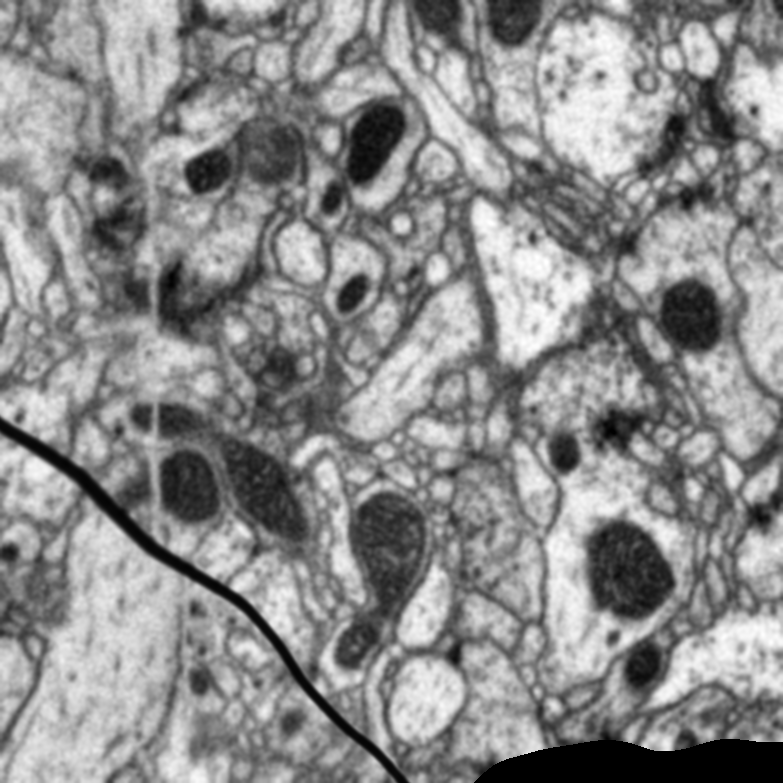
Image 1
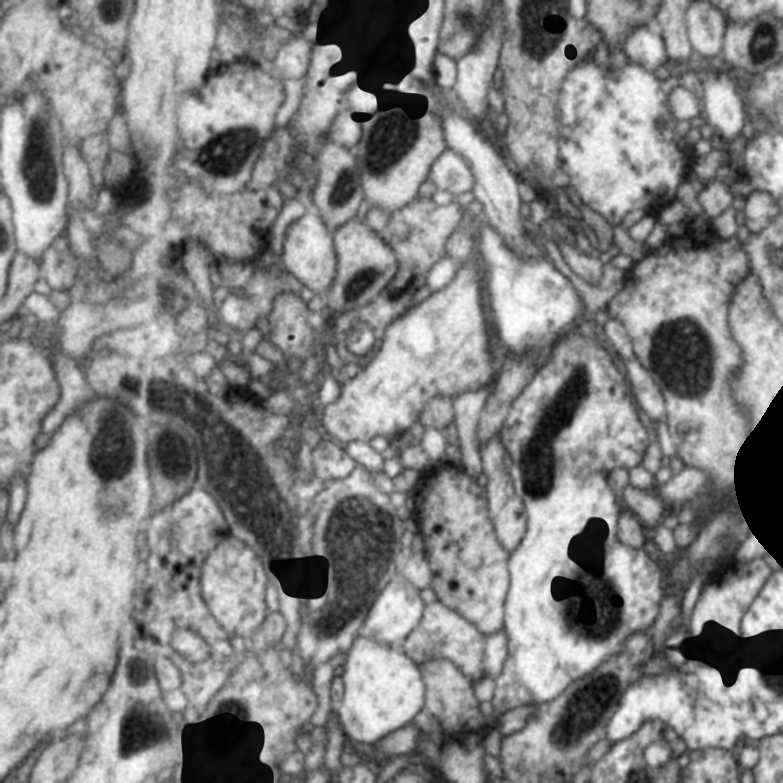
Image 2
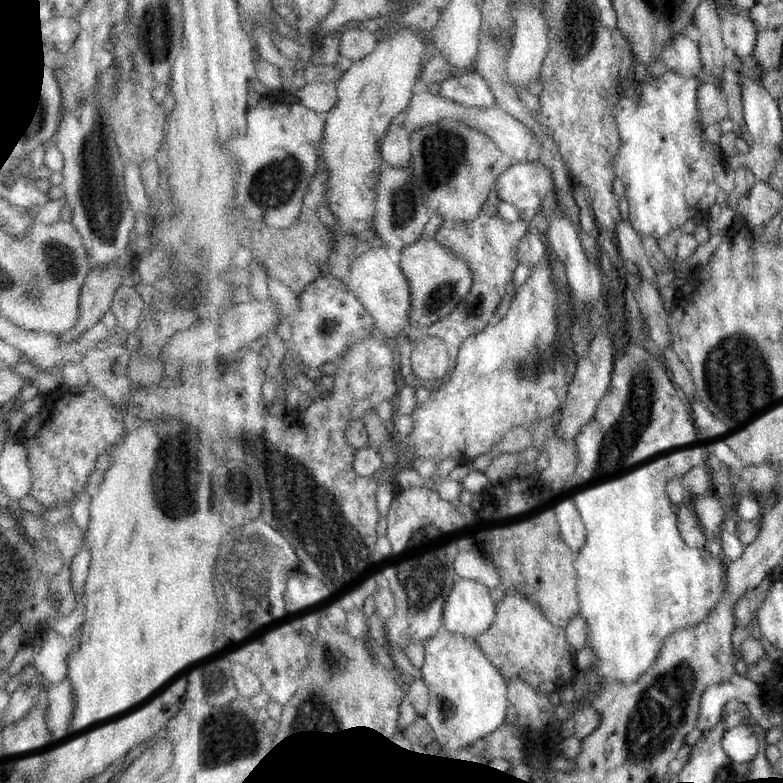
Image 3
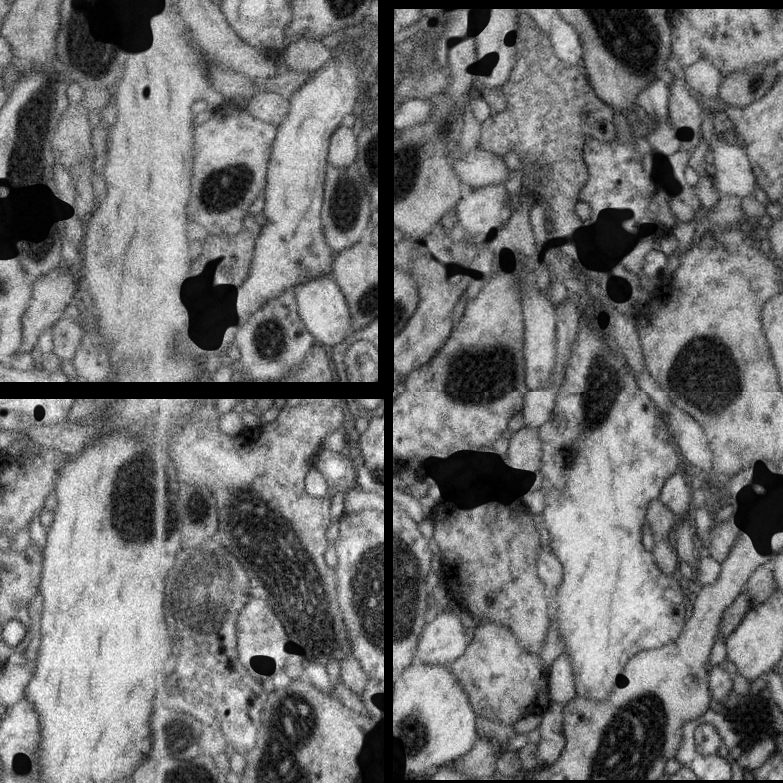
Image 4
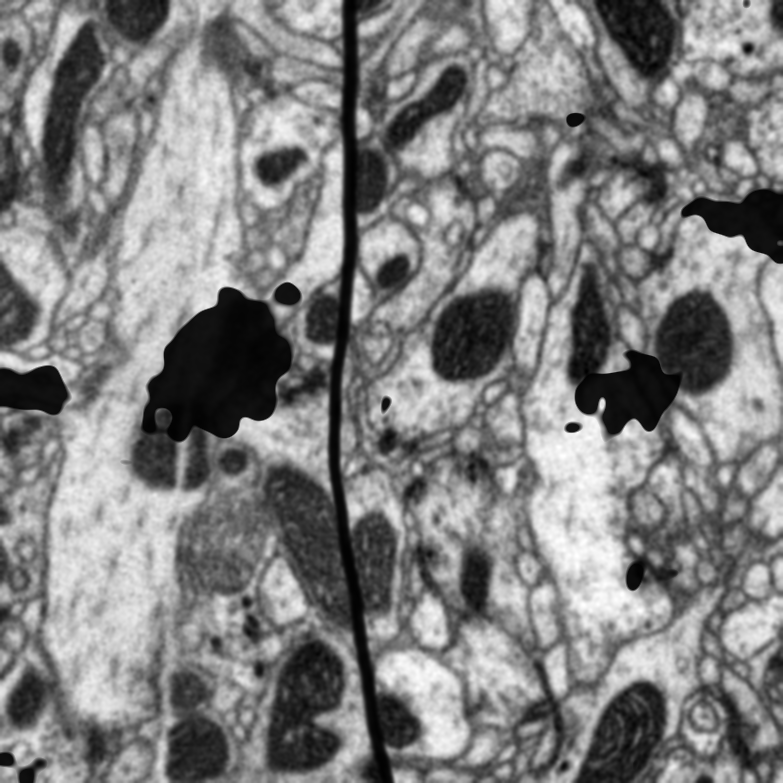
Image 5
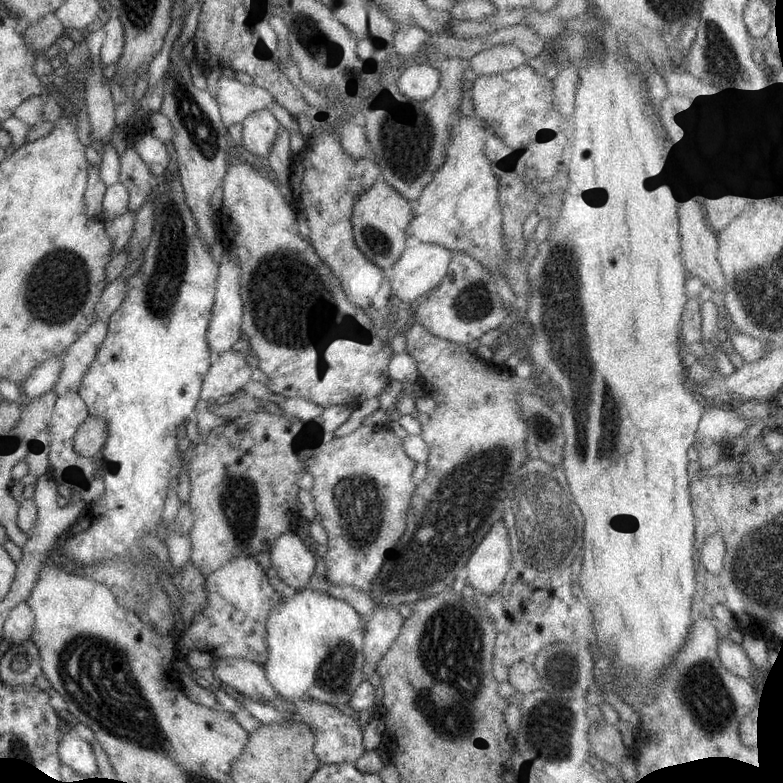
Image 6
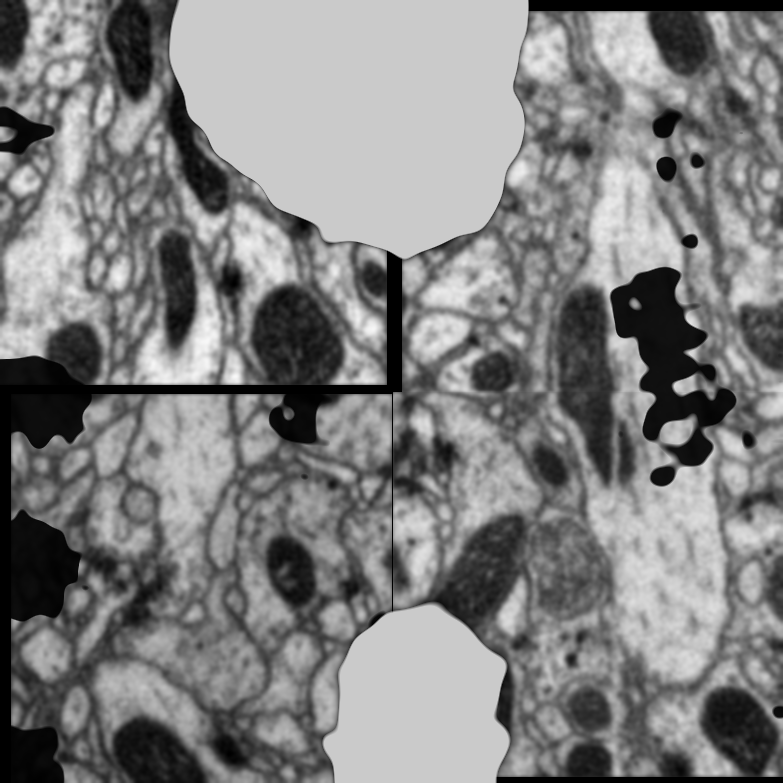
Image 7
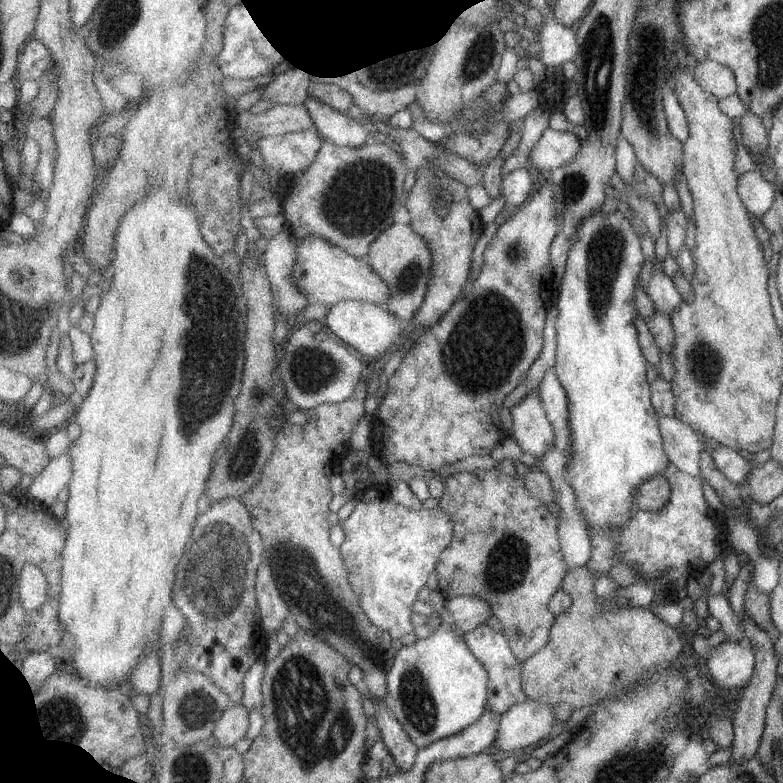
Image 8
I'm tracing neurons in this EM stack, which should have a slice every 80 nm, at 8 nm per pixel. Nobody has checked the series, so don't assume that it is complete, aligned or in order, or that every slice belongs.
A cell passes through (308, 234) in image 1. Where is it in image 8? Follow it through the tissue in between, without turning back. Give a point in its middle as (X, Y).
(370, 328)

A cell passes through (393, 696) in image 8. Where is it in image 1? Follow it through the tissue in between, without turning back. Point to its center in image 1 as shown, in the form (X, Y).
(430, 693)

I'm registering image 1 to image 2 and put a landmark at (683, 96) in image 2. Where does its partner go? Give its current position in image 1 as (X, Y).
(662, 53)

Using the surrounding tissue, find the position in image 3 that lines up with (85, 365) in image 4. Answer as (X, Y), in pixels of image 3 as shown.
(145, 342)

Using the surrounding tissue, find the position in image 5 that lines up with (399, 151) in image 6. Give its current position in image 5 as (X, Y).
(374, 183)

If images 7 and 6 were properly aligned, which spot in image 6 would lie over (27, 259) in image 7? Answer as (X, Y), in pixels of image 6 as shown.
(21, 189)

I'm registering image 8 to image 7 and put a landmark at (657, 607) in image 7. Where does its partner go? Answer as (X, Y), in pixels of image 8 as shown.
(126, 614)

